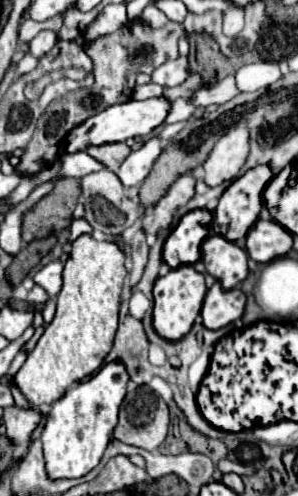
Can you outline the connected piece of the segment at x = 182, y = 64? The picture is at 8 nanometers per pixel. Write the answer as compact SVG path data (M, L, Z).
M178 58L178 60L166 62L160 68L156 68L154 74L152 74L152 82L160 84L160 86L174 88L174 86L182 84L188 78L188 74L190 74L188 72L188 60L186 58Z

